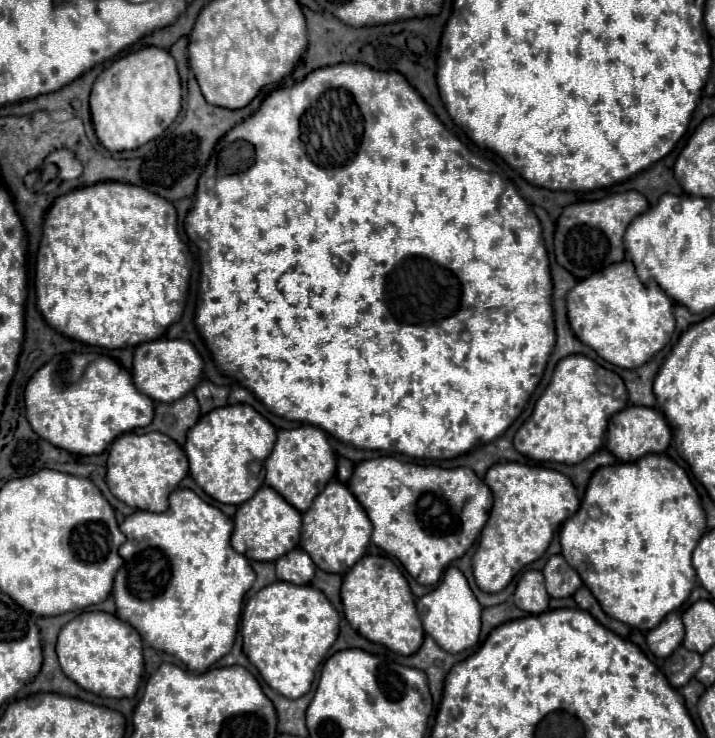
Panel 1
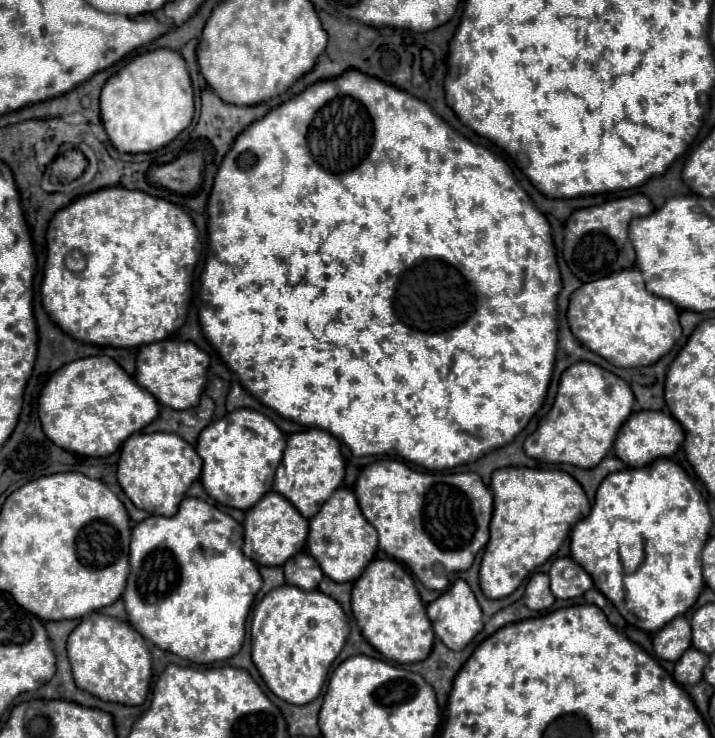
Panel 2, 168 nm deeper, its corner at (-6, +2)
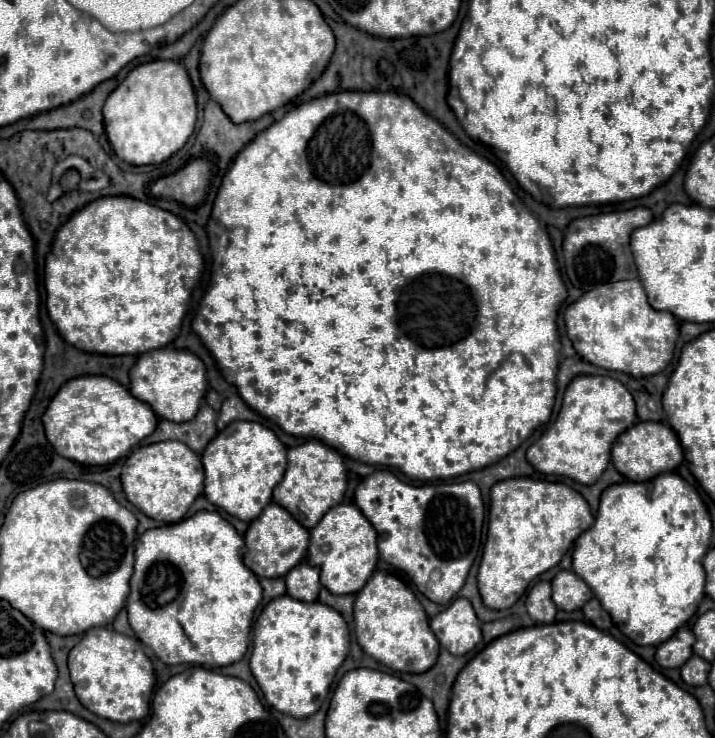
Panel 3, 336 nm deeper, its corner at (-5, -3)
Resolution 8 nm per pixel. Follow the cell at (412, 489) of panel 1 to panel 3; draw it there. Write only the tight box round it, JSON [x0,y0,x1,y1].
[355,471,485,603]

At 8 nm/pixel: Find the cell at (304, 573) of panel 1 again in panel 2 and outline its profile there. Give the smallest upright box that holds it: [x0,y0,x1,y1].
[284,552,324,590]

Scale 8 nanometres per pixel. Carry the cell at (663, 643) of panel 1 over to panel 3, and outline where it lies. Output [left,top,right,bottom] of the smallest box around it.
[655,627,695,667]

